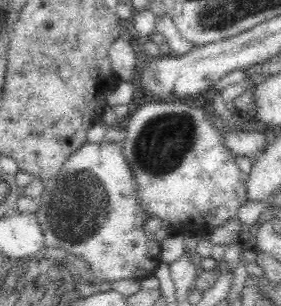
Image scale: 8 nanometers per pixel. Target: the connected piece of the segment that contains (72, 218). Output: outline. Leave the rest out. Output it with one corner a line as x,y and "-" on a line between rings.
86,142
78,151
71,154
56,175
45,183
44,192
36,202
36,212
46,247
56,247
81,258
88,263
91,273
102,282
122,279
143,280
154,270
163,267
160,260
160,241
155,234
147,234
144,225
151,217
140,207
138,183
132,165
124,155
123,142

